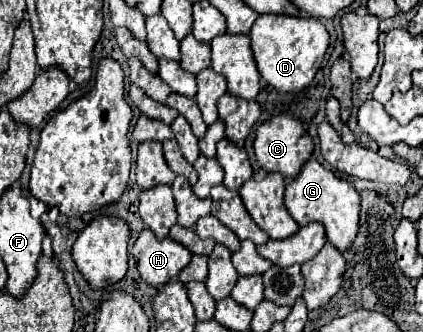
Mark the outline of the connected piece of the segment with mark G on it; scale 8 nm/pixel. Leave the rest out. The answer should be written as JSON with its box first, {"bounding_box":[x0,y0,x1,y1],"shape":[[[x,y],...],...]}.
{"bounding_box":[284,158,360,252],"shape":[[[310,158],[302,172],[286,186],[286,194],[284,194],[284,202],[288,212],[294,216],[294,220],[300,226],[306,226],[310,222],[320,222],[326,228],[326,238],[328,242],[338,248],[340,252],[344,252],[346,248],[352,246],[356,234],[358,234],[358,214],[360,214],[360,194],[356,192],[356,188],[338,178],[332,170],[324,168],[318,160]]]}

